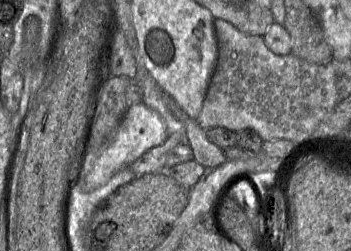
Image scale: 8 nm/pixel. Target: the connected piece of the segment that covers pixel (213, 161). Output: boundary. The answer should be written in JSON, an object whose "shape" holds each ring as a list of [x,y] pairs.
{"shape":[[[163,96],[171,112],[184,124],[189,145],[194,153],[194,160],[204,167],[216,167],[227,161],[224,150],[212,143],[206,131],[197,120],[189,117],[176,101]]]}

